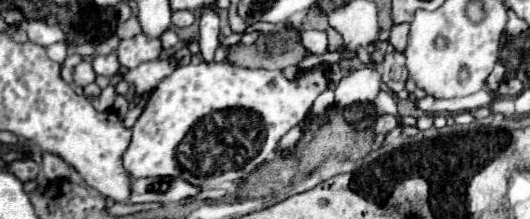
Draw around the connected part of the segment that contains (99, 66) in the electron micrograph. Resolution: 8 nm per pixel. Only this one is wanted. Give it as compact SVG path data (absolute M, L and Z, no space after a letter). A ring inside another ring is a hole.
M113 52L113 54L107 54L107 56L95 56L95 60L93 60L93 70L95 70L97 74L107 76L107 78L115 76L115 74L119 72L119 66L121 66L121 64L119 64L115 52Z

